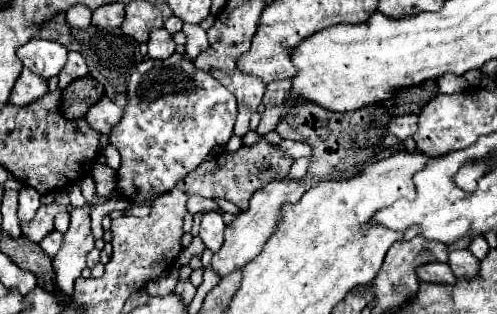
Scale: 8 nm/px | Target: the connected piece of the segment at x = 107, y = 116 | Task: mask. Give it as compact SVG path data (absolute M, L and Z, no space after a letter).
M103 96L97 104L93 104L93 108L89 108L89 112L85 114L85 120L97 132L101 132L103 136L109 136L113 124L117 124L121 116L123 116L123 108L119 108L115 102Z

